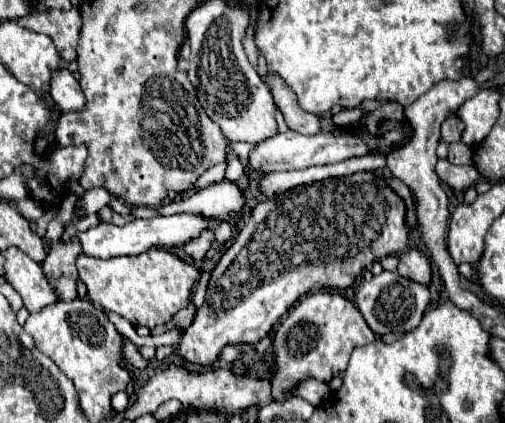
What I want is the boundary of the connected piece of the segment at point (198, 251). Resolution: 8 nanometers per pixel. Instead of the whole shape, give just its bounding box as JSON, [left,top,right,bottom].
[185,229,213,263]

